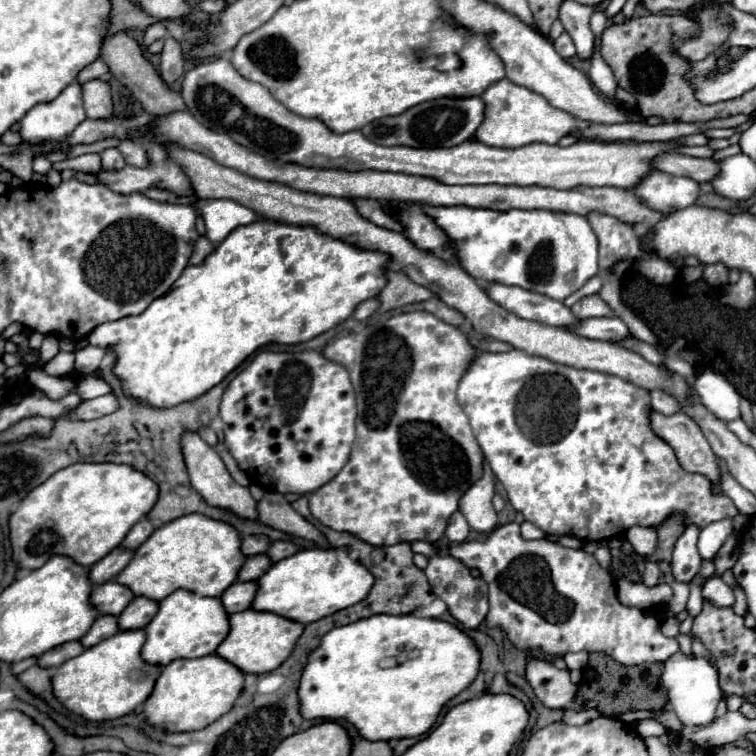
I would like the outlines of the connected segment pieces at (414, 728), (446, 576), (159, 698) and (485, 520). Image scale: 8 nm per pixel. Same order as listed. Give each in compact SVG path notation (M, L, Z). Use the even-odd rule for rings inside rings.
M377 614L327 632L311 652L299 682L305 718L347 720L367 740L425 734L443 706L461 694L479 672L477 642L457 626L413 614Z
M413 542L411 548L413 548L413 552L419 552L429 560L429 564L425 568L425 576L429 580L429 586L431 586L433 594L447 604L453 618L457 618L469 630L479 628L479 624L485 620L487 610L489 610L487 582L483 578L475 578L471 574L471 570L461 560L457 560L449 554L443 554L441 548L431 544L431 542Z
M209 654L193 660L179 658L163 666L161 676L155 682L155 690L143 706L143 714L149 724L169 732L201 730L233 708L237 696L243 690L243 682L245 672L241 672L229 660L223 660L219 654Z
M483 460L483 476L471 484L471 488L461 496L459 510L469 522L469 526L477 532L491 532L497 526L497 512L491 504L491 498L495 494L495 482L493 472Z

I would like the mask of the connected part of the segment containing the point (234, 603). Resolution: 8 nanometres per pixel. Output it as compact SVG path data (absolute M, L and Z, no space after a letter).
M235 582L233 586L229 586L221 596L225 610L229 614L235 614L235 612L251 608L251 602L257 594L257 588L259 588L257 582Z

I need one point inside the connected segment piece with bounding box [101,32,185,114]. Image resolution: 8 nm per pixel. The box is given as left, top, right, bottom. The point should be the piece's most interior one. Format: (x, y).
(121, 53)

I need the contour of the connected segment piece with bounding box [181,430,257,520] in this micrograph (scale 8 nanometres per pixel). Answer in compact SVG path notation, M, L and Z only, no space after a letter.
M185 430L181 436L181 448L185 454L185 464L187 464L187 472L189 472L189 480L191 486L211 504L211 506L219 506L219 508L227 508L231 512L235 512L237 516L249 518L249 520L257 520L255 516L255 500L251 498L249 490L245 486L239 486L231 474L227 472L223 460L219 458L219 454L205 442L201 440L201 436L197 432Z

